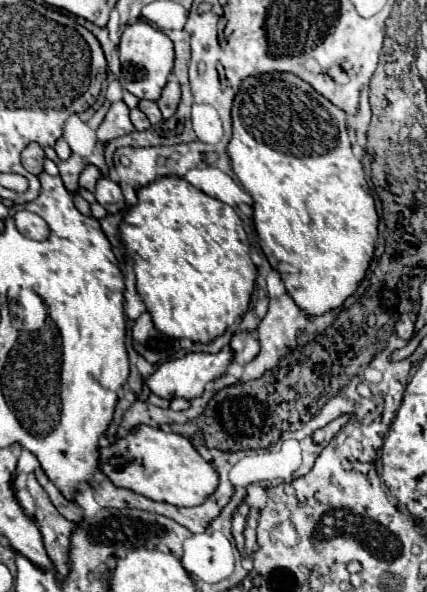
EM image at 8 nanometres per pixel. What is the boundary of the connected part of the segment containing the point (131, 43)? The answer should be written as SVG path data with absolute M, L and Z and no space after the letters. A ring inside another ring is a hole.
M139 21L135 25L125 27L119 41L119 57L121 57L119 83L123 85L123 89L127 89L139 99L157 101L161 97L163 85L167 83L167 77L173 71L173 61L175 61L173 41L163 31L151 27L145 21Z

